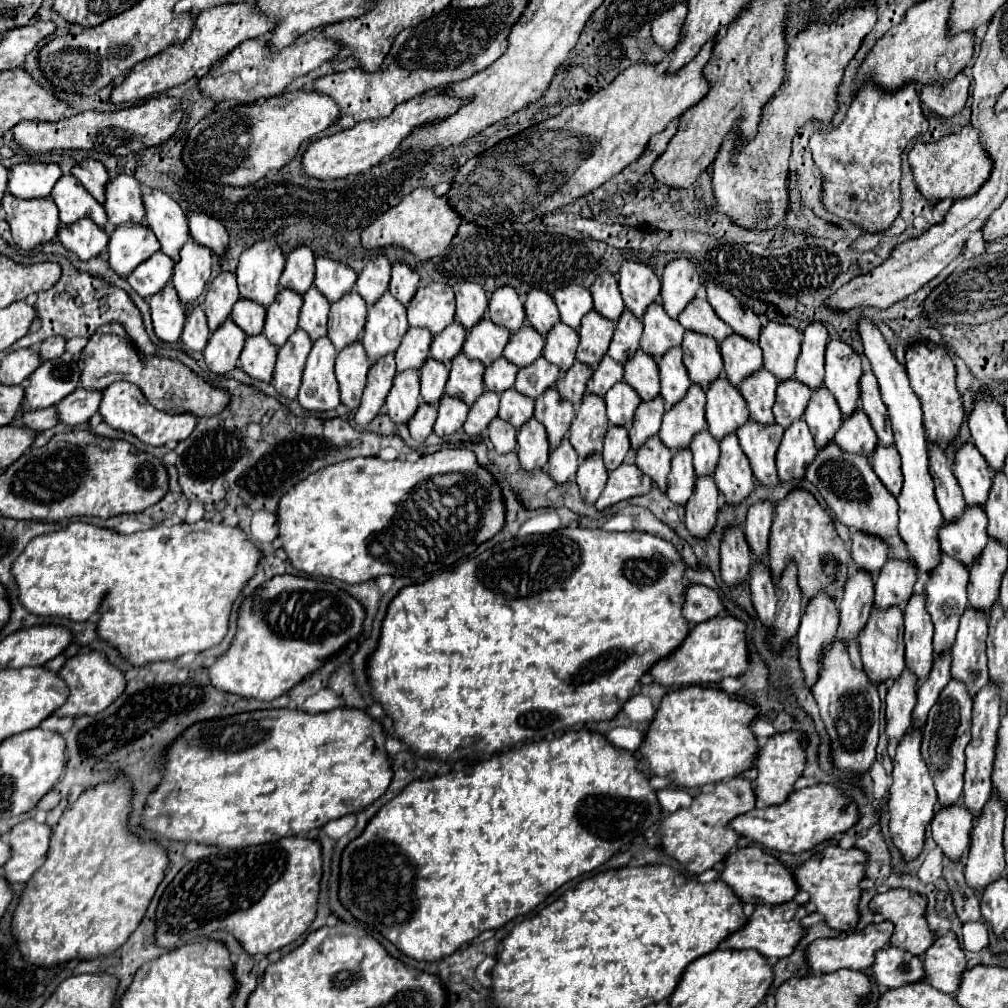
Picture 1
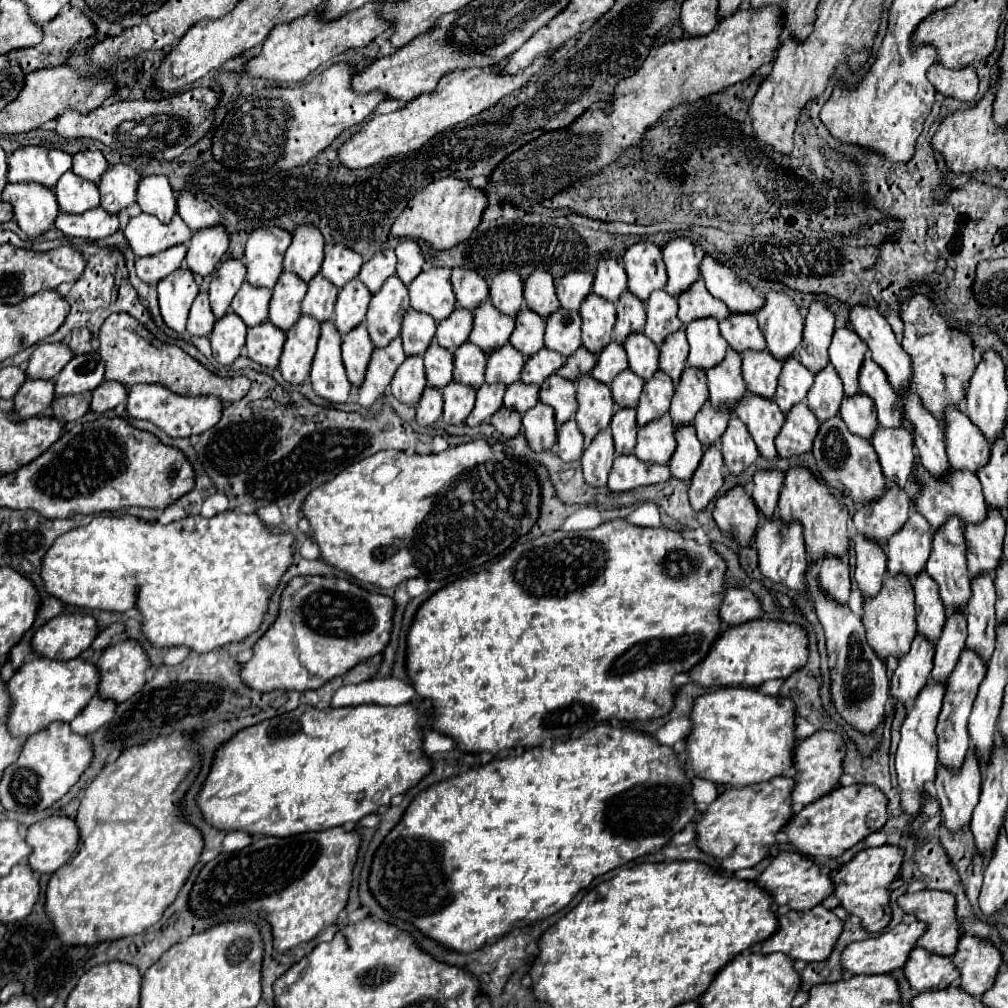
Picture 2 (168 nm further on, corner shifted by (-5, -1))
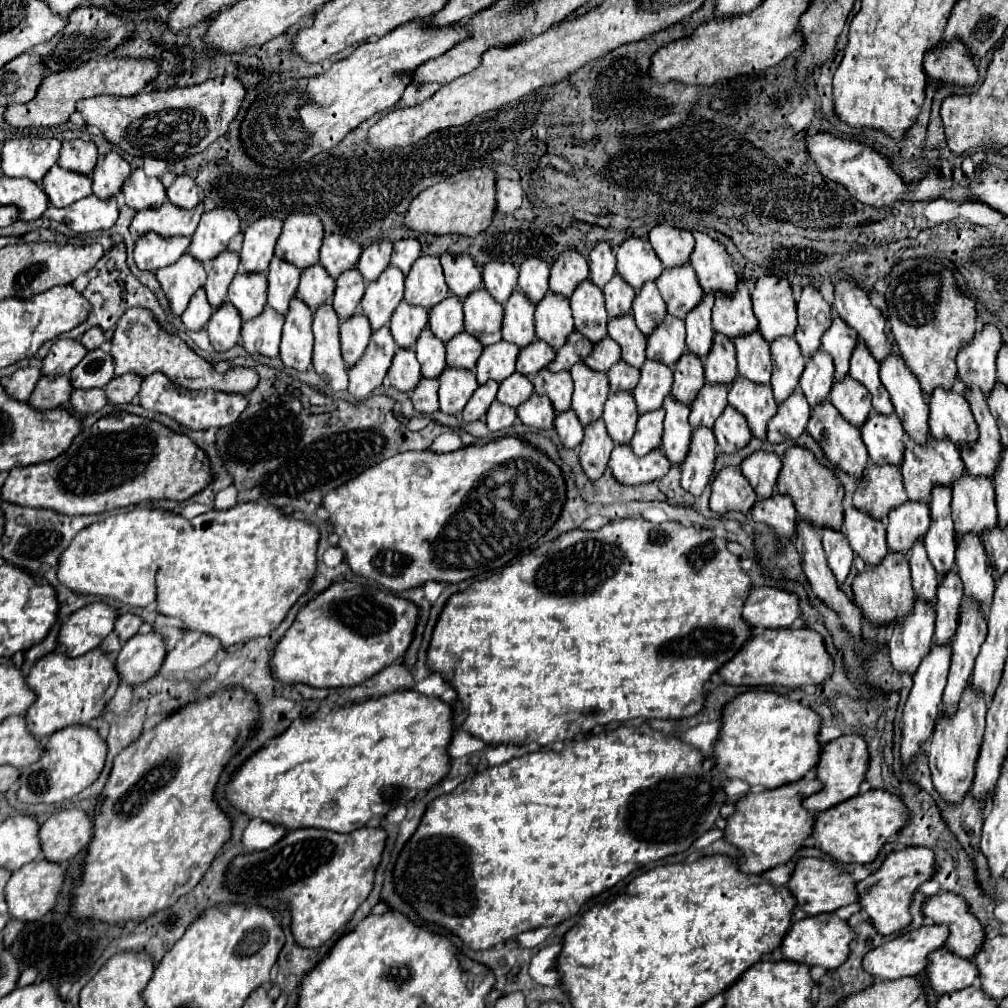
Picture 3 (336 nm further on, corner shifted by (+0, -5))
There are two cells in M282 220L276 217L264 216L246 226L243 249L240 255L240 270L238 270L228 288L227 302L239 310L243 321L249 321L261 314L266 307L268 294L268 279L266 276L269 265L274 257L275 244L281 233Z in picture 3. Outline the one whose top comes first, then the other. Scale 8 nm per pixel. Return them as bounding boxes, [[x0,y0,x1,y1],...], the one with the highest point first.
[[240,216,282,274],[227,270,268,321]]

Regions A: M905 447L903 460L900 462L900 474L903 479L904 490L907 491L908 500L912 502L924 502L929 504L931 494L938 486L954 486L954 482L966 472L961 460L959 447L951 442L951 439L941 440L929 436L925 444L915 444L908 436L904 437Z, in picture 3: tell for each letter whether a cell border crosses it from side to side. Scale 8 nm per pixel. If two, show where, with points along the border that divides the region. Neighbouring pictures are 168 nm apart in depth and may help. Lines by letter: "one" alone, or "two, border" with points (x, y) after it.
A: one

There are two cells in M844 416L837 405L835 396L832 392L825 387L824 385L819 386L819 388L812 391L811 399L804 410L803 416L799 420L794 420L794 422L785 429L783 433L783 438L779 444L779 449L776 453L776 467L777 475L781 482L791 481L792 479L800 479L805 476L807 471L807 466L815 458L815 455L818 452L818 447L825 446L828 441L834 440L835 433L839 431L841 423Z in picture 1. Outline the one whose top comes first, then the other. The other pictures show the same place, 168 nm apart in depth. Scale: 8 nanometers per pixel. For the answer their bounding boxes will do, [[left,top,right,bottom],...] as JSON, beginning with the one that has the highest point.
[[802,385,844,447],[776,418,818,482]]

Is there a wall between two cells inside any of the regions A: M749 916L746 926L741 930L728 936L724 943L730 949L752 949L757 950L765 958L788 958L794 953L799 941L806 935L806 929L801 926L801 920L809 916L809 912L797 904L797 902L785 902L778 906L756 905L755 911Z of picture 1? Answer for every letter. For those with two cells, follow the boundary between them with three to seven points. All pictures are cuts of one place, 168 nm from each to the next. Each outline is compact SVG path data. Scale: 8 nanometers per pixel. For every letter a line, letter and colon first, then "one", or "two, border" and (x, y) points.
A: one

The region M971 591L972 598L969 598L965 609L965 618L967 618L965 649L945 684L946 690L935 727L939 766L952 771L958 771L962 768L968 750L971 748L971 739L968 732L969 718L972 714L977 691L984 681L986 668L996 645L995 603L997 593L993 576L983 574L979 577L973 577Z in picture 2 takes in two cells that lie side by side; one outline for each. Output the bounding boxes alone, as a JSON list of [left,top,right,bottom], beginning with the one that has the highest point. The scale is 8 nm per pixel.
[[965,574,997,666],[935,648,987,771]]

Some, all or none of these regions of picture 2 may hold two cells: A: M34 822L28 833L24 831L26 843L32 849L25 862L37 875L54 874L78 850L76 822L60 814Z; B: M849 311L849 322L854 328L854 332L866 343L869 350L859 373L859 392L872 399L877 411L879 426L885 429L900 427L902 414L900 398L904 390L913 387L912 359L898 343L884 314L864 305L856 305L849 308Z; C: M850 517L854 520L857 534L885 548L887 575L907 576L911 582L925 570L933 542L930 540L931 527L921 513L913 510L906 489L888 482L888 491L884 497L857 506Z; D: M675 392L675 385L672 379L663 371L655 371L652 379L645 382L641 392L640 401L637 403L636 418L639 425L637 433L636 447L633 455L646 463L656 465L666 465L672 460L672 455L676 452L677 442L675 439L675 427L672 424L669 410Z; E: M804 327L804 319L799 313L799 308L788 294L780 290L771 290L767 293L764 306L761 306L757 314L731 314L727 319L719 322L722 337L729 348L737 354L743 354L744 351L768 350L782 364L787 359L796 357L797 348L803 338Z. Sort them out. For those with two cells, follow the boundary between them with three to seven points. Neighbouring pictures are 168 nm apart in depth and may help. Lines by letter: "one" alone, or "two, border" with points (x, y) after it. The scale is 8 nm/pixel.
A: one
B: two, border (868, 354), (883, 370), (887, 382), (899, 398)
C: two, border (913, 510), (901, 527), (887, 541), (885, 547)
D: two, border (668, 414), (664, 413), (653, 421), (639, 427)
E: two, border (756, 314), (756, 322), (763, 334), (767, 349)

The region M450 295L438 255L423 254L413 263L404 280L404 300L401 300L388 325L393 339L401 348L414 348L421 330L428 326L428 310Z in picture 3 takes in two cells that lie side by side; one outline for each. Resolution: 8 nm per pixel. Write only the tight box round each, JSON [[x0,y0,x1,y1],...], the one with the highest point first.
[[404,254,450,310],[388,300,428,348]]

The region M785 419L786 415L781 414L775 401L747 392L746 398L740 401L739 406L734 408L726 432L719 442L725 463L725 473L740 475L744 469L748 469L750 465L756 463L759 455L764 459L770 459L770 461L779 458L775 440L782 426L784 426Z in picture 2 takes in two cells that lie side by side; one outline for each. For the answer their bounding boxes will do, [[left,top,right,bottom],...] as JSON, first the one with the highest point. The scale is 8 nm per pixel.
[[732,392,786,461],[719,415,759,475]]

